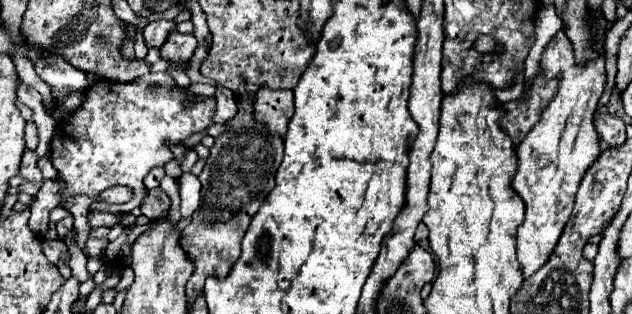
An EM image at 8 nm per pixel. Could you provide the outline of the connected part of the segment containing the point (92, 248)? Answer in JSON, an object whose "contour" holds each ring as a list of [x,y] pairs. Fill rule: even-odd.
{"contour":[[[90,236],[90,238],[88,238],[88,242],[86,242],[88,256],[92,256],[92,258],[100,258],[106,246],[108,246],[108,240],[96,240],[96,238],[92,238],[92,236]]]}

